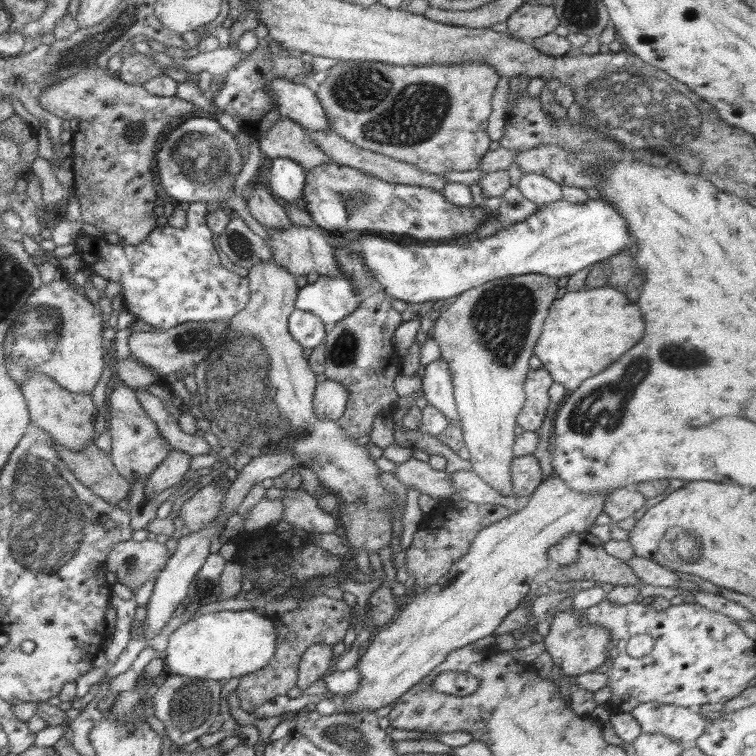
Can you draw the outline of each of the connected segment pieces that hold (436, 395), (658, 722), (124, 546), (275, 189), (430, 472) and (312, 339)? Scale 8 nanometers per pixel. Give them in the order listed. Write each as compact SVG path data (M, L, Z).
M440 357L438 360L427 364L421 384L424 397L429 404L438 408L446 416L450 425L460 425L461 420L456 410L457 404L453 393L452 373L448 369L448 361Z
M640 704L631 714L642 732L664 734L684 749L696 746L696 738L708 724L696 709L672 704Z
M130 539L114 545L105 566L112 574L116 574L117 582L133 591L144 582L157 579L172 555L172 550L164 543L150 539L141 542Z
M274 158L270 175L263 180L264 184L270 185L273 196L294 205L296 200L303 198L306 175L306 172L294 160Z
M414 457L397 464L392 474L407 487L415 486L421 493L428 494L435 501L437 498L449 501L449 497L455 492L450 473L434 470L427 461Z
M295 309L288 318L288 331L302 348L314 348L325 341L324 322L315 314Z

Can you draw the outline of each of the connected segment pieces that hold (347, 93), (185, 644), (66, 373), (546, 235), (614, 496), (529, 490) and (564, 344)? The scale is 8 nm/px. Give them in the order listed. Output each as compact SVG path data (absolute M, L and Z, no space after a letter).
M338 60L338 63L326 71L326 79L322 80L322 84L318 86L316 96L320 100L320 104L326 117L330 121L330 130L339 134L348 142L359 146L360 148L370 150L398 160L402 163L407 163L416 166L421 172L429 174L444 174L445 172L457 171L466 172L473 171L479 168L482 157L488 152L490 146L490 137L486 133L488 128L488 118L492 112L492 98L498 86L499 74L488 64L482 62L460 62L460 64L426 64L414 66L394 66L394 64L382 64L382 62L366 62L366 60Z
M258 610L206 613L182 624L168 636L163 660L170 673L201 680L229 680L260 671L275 652L276 628Z
M62 276L47 284L42 283L41 288L28 298L4 339L4 364L12 380L20 385L22 380L30 380L30 376L46 374L68 392L90 394L96 388L104 372L102 333L106 317L87 299Z
M558 200L541 205L540 209L528 216L526 220L514 225L504 226L503 230L485 238L478 238L474 242L452 246L438 244L438 246L422 246L422 244L400 244L393 237L371 235L363 233L357 240L343 240L354 254L362 256L368 272L374 281L381 286L385 295L392 299L406 303L422 303L438 301L462 295L462 292L483 286L491 280L503 279L509 276L530 273L550 276L559 279L561 276L572 276L588 266L616 256L624 248L629 247L634 238L629 230L629 223L621 216L621 212L606 200L588 200L583 203L572 203Z
M620 487L612 490L606 498L603 511L610 516L612 522L626 520L634 516L636 510L644 506L644 495L631 487Z
M533 454L514 457L510 464L513 495L532 496L542 481L542 470L538 459Z
M601 287L593 290L580 289L578 292L567 292L552 303L543 324L541 335L538 337L533 354L538 356L544 369L550 372L554 382L565 386L568 392L576 392L578 386L602 372L606 366L616 362L620 354L626 354L634 344L638 344L644 336L646 322L642 318L642 312L636 304L630 304L628 296L609 287Z

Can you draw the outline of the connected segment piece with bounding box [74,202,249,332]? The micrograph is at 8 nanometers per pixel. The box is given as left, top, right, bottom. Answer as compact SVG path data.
M192 203L191 208L187 211L187 224L186 228L173 228L165 224L164 221L160 221L157 228L150 232L150 235L143 241L142 245L128 245L122 240L118 245L110 245L104 238L94 238L85 234L84 237L80 237L74 242L76 244L75 252L80 254L82 262L85 268L90 267L90 272L98 274L108 282L114 280L114 282L119 282L122 286L122 295L124 296L124 305L128 313L132 313L136 316L136 320L143 320L144 322L155 327L155 331L165 331L177 324L190 323L190 322L218 322L218 320L231 319L236 313L241 312L242 308L246 306L249 302L249 280L247 276L240 277L237 273L227 270L220 264L220 259L218 252L213 244L213 233L208 229L207 221L205 217L207 216L206 204L203 203Z

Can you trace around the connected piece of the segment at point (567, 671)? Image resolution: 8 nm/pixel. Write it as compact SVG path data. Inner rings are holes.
M557 610L550 620L551 627L548 636L542 641L548 646L548 652L564 675L576 678L582 674L592 673L607 661L611 638L602 626L588 624L584 618L576 618L566 610Z

